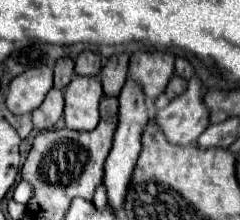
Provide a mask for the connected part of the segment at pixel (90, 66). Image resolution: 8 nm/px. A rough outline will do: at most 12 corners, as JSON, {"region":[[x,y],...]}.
{"region":[[83,52],[75,60],[77,76],[97,76],[101,58]]}

